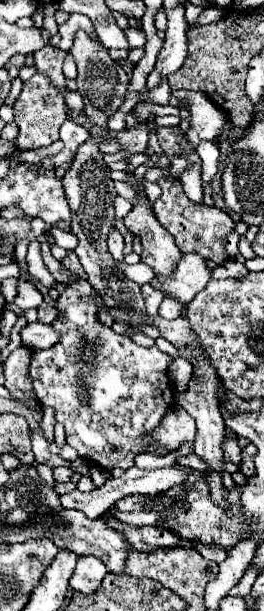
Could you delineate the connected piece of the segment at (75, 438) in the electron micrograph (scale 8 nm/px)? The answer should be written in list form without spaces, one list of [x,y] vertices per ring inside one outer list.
[[[84,279],[68,281],[64,285],[56,301],[56,311],[60,313],[60,317],[54,319],[52,325],[54,331],[58,331],[60,339],[54,347],[36,351],[32,355],[28,371],[38,401],[42,403],[42,407],[52,407],[56,421],[64,425],[68,445],[74,447],[84,461],[102,465],[114,477],[120,477],[126,469],[130,469],[134,465],[134,457],[142,451],[164,455],[166,451],[158,445],[146,447],[142,435],[146,435],[148,429],[158,427],[166,409],[172,403],[174,389],[170,387],[168,379],[168,365],[172,357],[162,353],[156,345],[140,347],[130,337],[118,335],[110,327],[102,325],[98,321],[98,307],[92,293],[92,285]]]

